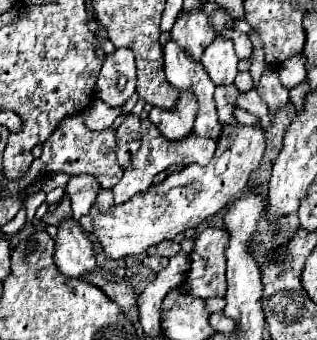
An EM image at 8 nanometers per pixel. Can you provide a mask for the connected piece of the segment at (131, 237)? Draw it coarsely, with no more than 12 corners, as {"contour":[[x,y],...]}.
{"contour":[[224,125],[188,165],[92,221],[110,259],[146,253],[226,207],[264,153]]}

